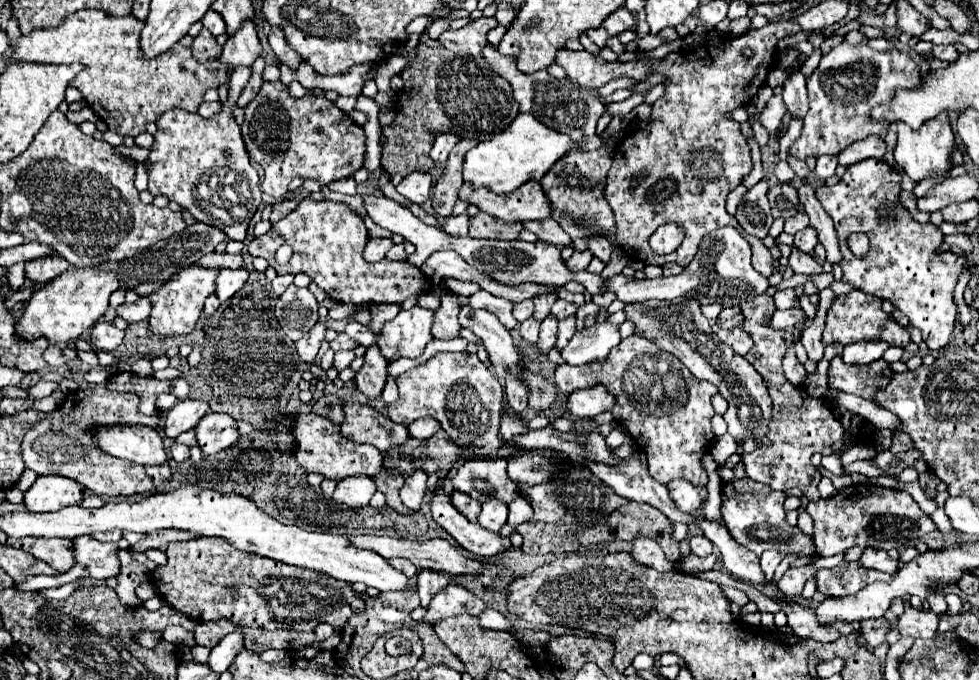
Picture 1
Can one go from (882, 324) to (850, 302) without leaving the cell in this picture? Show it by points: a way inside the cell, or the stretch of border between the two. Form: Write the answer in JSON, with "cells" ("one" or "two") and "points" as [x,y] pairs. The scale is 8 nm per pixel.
{"cells":"one","points":[[865,312]]}

